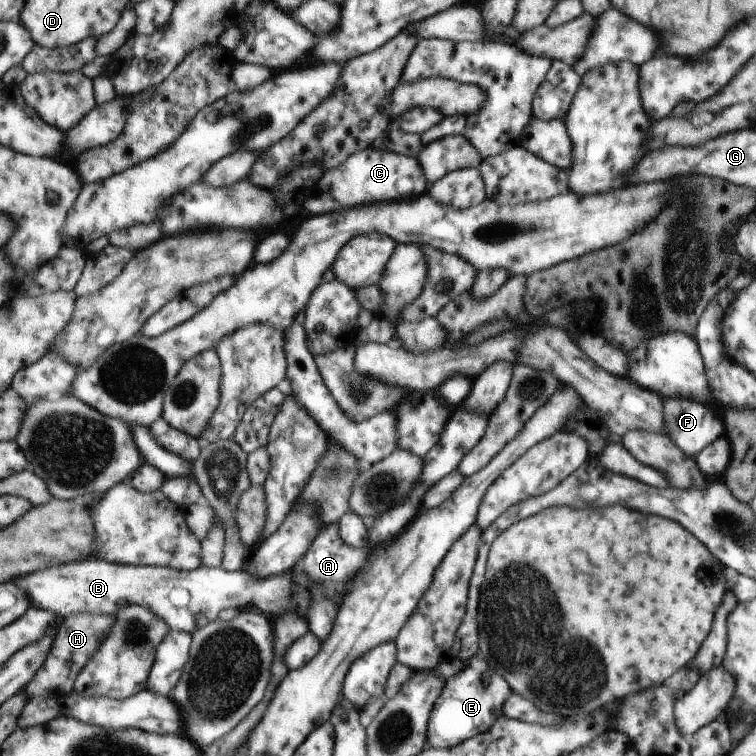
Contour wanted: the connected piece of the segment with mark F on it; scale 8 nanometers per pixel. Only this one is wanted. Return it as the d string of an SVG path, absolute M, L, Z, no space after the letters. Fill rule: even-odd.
M663 397L663 410L667 436L675 444L675 448L687 458L695 458L697 453L723 436L724 424L720 412L712 407L687 398Z

